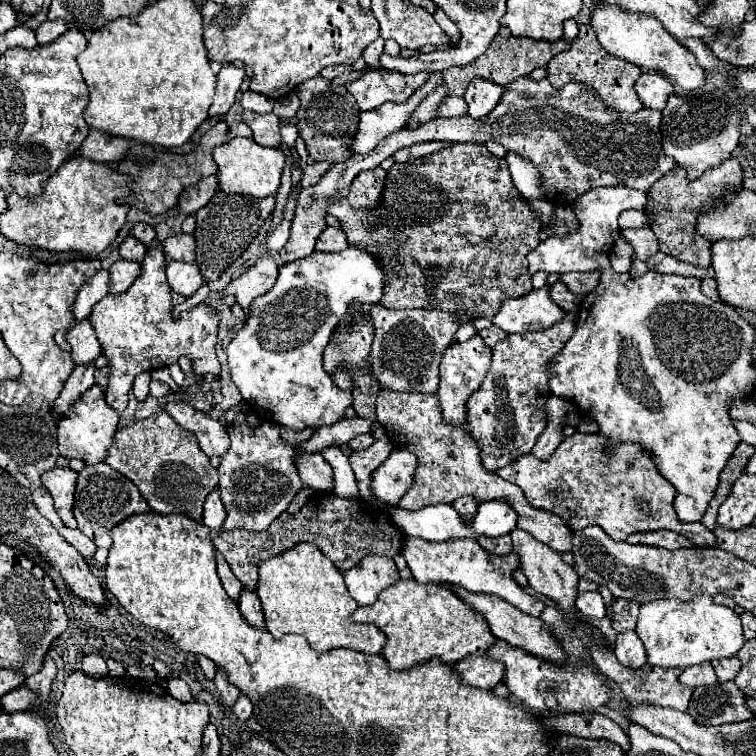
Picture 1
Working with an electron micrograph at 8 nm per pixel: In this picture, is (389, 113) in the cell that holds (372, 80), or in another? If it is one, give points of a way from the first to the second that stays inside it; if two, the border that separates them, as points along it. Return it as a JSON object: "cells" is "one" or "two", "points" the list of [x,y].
{"cells":"two","points":[[362,112],[375,110],[377,107],[388,102],[404,103],[411,95],[416,94],[424,86],[432,72]]}

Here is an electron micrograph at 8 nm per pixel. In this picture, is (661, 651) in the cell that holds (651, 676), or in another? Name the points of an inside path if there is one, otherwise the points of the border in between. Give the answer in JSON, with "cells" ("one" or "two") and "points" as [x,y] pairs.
{"cells":"two","points":[[648,662],[651,665],[657,667],[678,667],[682,670]]}

